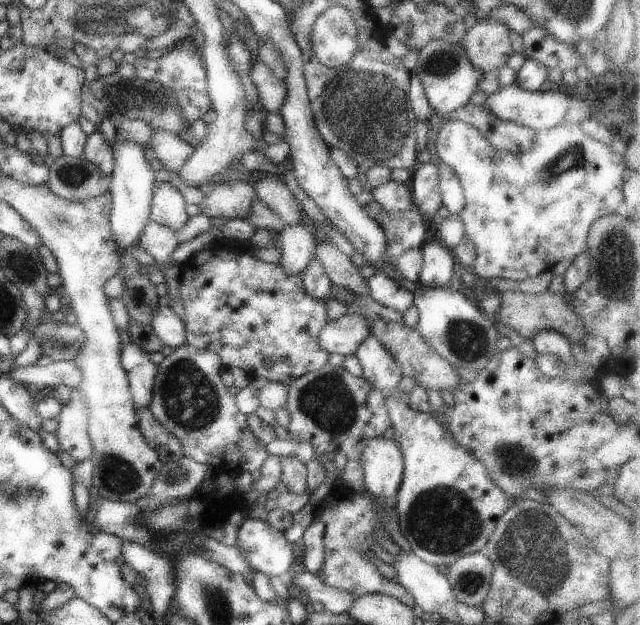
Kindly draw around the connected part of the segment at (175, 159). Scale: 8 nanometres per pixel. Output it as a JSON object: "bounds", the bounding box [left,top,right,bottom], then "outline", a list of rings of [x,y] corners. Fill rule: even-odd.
{"bounds":[148,129,195,174],"outline":[[[156,129],[153,130],[153,138],[148,150],[151,156],[161,160],[167,170],[177,174],[195,151],[195,142],[184,141],[172,132]]]}

